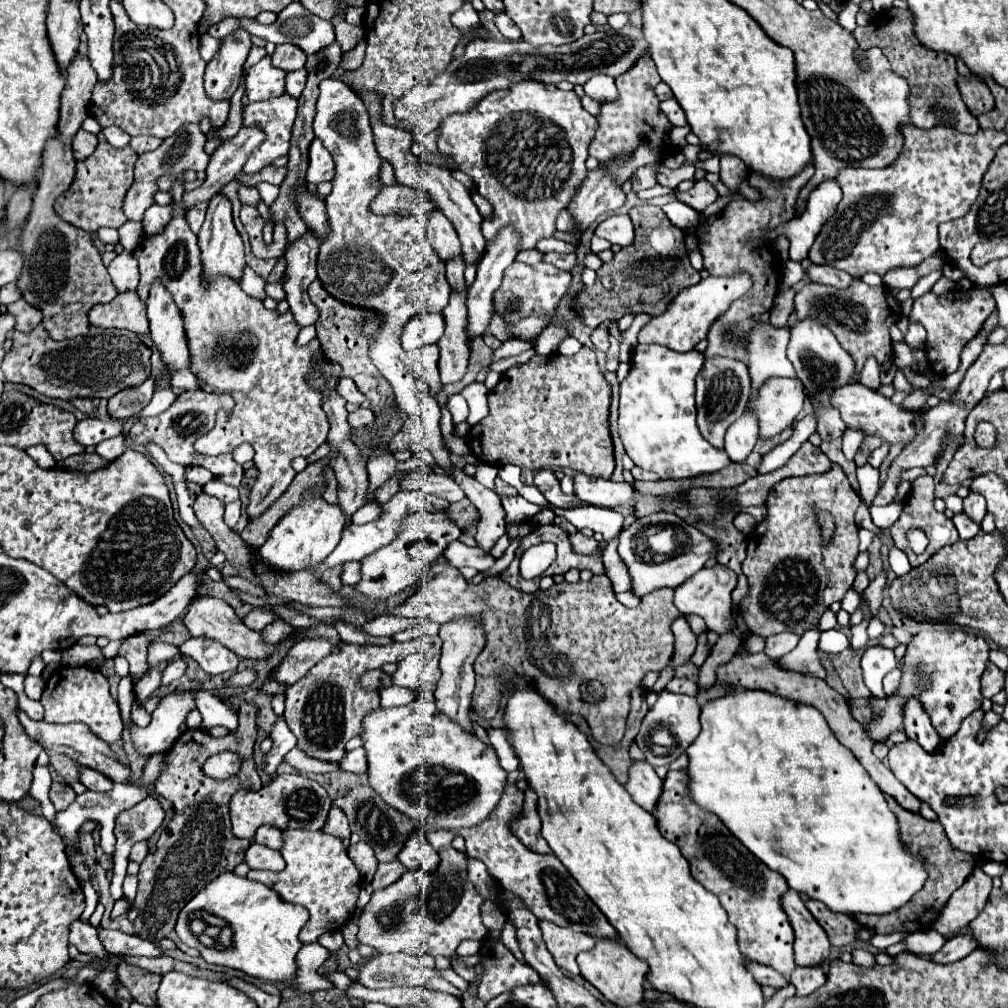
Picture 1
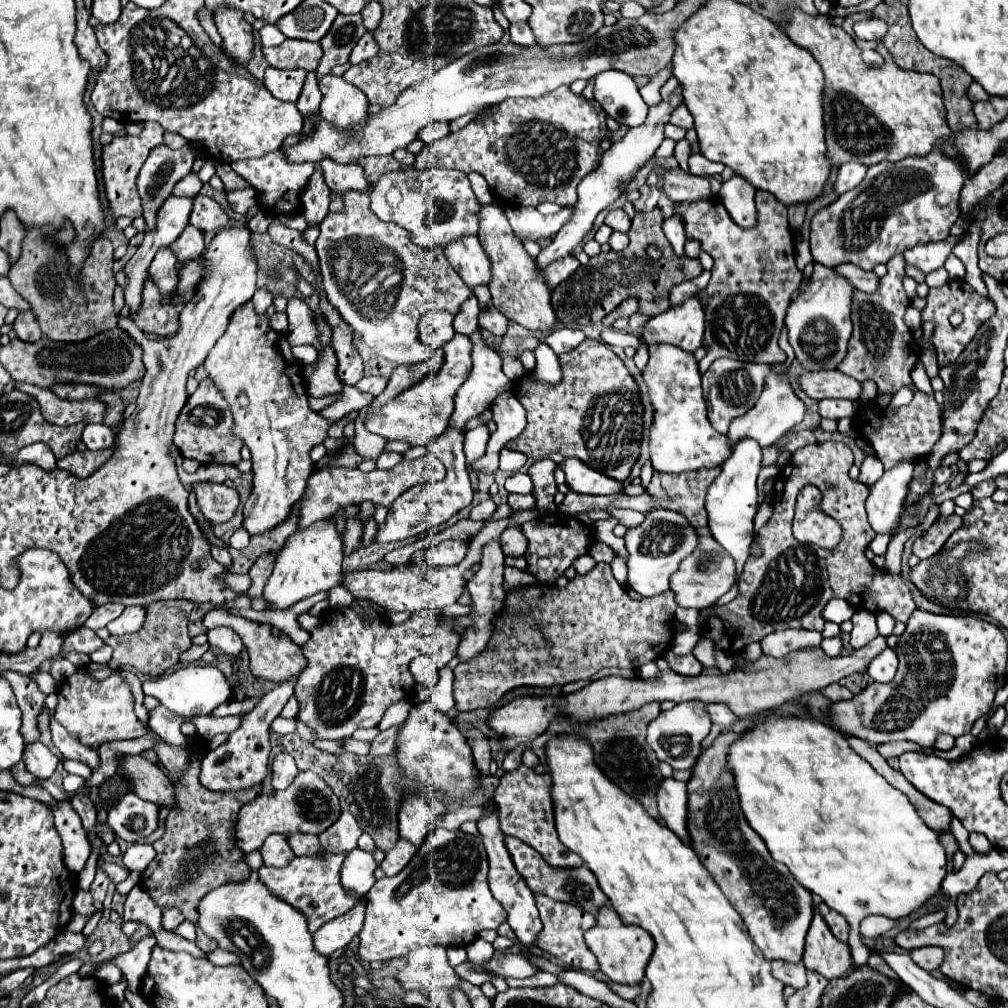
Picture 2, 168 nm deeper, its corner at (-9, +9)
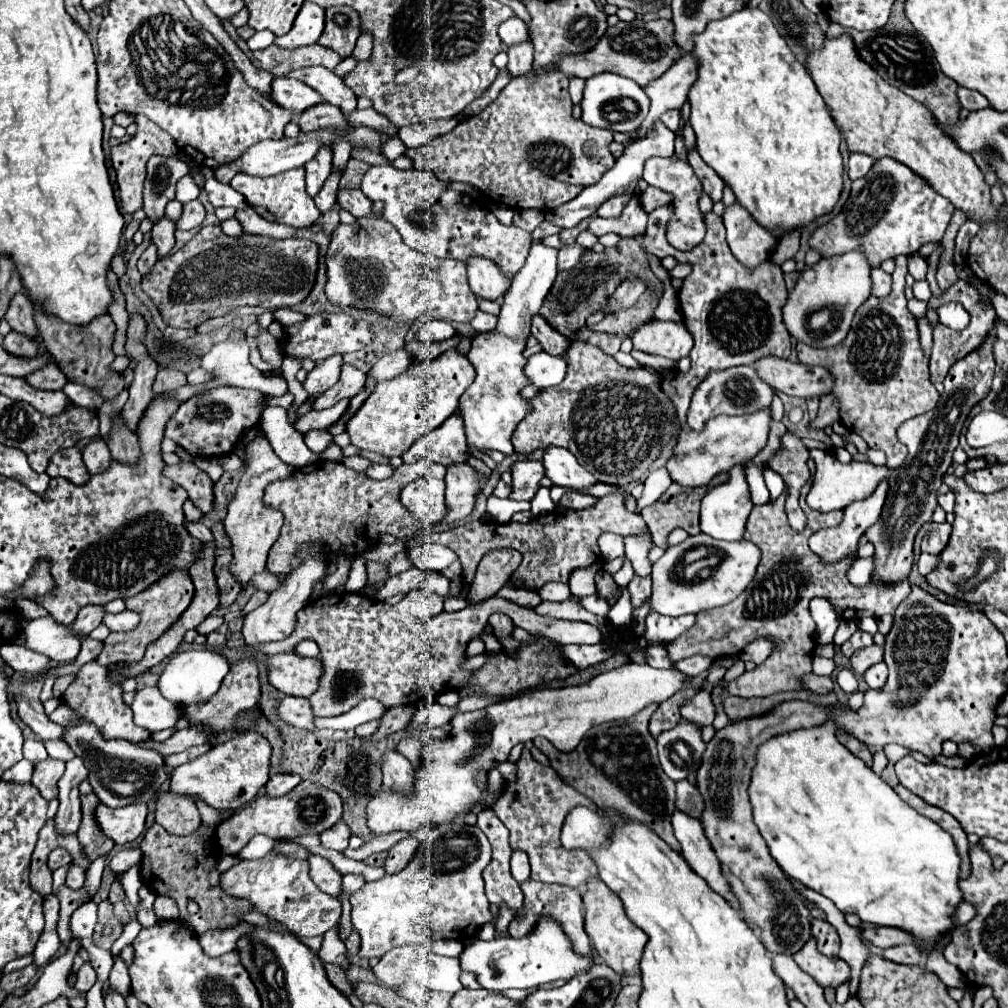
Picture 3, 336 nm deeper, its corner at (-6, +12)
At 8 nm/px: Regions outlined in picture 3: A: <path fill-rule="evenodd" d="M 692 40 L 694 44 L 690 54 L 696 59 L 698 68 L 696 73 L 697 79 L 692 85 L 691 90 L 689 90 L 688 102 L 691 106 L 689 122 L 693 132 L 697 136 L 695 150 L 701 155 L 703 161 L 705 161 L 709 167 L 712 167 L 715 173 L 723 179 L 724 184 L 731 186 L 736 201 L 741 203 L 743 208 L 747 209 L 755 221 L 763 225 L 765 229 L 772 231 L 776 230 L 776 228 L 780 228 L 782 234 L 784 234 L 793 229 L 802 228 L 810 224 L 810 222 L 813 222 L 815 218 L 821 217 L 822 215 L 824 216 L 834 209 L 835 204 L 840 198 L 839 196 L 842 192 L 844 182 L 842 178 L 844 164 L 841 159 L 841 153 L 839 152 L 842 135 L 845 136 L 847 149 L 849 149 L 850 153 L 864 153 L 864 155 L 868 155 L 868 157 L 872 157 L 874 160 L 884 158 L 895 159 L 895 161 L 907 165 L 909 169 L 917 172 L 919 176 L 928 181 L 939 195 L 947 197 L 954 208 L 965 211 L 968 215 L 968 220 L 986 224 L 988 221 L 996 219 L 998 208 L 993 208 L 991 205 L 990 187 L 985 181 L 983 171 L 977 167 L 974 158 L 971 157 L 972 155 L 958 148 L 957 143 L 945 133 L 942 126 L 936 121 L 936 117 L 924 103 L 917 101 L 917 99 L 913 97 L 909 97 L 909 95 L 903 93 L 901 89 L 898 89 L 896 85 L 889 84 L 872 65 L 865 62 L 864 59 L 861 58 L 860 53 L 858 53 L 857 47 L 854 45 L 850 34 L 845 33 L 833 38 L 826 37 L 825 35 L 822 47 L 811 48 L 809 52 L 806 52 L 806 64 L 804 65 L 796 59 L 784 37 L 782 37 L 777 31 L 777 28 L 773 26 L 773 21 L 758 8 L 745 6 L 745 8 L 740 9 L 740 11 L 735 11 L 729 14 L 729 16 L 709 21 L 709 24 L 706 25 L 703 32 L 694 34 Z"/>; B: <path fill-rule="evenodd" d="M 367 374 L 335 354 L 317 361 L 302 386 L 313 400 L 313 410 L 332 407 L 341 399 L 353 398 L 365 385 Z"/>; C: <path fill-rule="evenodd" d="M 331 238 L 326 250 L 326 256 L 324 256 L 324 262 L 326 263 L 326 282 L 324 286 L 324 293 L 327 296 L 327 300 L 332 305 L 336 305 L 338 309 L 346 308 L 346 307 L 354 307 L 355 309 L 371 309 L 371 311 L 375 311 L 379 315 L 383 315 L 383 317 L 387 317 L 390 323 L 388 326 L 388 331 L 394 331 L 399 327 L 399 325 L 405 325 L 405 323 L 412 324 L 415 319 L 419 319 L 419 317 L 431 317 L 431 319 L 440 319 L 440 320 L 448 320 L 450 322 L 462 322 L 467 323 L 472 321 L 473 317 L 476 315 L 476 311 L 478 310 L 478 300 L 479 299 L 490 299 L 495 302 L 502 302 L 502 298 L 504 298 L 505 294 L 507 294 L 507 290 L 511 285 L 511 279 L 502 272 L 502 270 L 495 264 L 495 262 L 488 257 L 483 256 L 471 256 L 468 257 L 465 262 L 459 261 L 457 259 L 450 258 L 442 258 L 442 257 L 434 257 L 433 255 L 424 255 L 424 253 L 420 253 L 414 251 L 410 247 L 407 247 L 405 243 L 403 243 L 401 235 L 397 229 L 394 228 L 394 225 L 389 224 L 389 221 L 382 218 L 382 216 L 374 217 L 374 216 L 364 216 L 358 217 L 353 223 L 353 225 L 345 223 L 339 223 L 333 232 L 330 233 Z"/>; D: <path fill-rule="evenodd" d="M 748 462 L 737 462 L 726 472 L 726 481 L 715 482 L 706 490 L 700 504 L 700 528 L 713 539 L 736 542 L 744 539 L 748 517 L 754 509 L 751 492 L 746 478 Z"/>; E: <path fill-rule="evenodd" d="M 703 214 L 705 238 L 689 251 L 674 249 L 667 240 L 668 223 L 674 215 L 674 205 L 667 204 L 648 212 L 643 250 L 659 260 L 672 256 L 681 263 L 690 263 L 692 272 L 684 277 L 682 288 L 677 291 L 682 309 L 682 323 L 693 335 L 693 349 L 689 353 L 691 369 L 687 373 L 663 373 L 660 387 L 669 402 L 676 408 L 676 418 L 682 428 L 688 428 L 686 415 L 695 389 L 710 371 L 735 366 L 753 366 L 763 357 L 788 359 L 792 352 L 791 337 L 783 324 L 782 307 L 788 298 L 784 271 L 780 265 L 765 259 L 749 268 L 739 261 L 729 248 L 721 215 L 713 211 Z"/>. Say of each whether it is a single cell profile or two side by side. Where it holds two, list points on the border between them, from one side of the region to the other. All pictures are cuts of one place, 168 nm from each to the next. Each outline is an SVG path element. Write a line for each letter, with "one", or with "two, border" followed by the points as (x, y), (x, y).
A: two, border (805, 65), (810, 78), (826, 104), (830, 117), (842, 134)
B: two, border (343, 362), (337, 380), (315, 397)
C: two, border (464, 262), (469, 288), (478, 299)
D: one
E: one

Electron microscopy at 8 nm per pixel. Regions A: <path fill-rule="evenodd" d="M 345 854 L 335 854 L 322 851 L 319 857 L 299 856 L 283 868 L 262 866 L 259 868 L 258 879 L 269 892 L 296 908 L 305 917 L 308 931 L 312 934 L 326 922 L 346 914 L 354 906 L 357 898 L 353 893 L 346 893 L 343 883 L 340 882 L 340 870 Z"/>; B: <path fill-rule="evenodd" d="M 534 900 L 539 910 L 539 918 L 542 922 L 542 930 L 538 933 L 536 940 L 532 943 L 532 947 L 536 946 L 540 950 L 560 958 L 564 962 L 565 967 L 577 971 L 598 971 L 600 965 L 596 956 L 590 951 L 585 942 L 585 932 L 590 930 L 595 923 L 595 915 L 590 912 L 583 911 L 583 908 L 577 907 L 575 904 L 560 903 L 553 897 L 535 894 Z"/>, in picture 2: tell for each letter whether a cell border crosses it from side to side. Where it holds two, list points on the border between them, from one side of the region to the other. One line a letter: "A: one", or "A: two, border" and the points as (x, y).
A: one
B: one

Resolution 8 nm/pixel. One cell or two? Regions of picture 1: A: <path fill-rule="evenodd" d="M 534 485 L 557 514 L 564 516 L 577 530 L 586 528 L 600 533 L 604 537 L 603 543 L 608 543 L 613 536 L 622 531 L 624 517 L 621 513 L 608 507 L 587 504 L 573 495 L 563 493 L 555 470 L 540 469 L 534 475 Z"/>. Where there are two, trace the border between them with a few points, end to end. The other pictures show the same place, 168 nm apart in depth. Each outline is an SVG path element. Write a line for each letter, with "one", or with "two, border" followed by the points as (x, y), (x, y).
A: two, border (587, 504), (572, 508), (557, 511)

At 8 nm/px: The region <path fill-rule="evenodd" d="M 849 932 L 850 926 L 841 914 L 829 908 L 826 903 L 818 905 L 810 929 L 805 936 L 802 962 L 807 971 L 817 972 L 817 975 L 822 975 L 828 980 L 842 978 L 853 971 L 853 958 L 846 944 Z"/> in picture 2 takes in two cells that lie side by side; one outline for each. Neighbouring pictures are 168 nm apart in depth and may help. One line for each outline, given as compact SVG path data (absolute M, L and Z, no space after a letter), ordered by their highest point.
M826 903L818 905L816 910L822 915L822 919L828 925L828 928L830 928L832 935L837 940L846 943L849 939L848 933L850 932L850 926L843 916L835 912L835 910L832 910L832 908L829 908Z
M816 910L810 929L805 936L802 962L807 968L807 971L817 972L817 975L822 975L828 980L842 978L850 973L850 971L853 971L853 958L850 953L848 944L837 940L832 935L830 928L828 928L828 925L822 919L822 915Z

